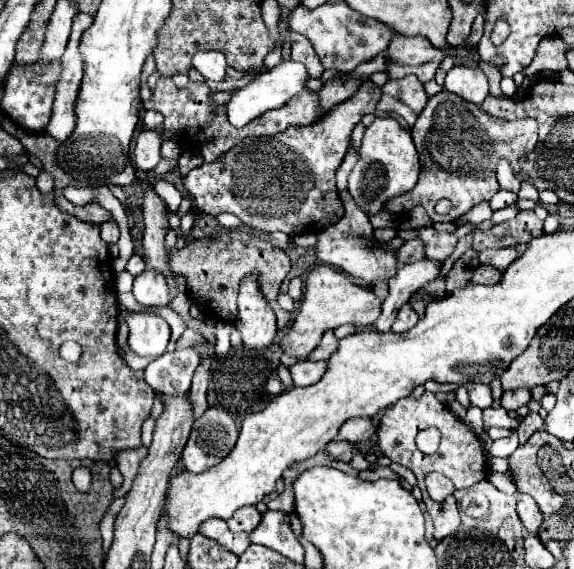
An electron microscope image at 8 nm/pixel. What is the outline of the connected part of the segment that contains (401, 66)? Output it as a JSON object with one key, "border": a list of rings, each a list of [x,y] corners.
{"border":[[[396,36],[388,46],[386,72],[390,78],[416,74],[420,82],[434,78],[446,52],[434,48],[424,36]]]}

